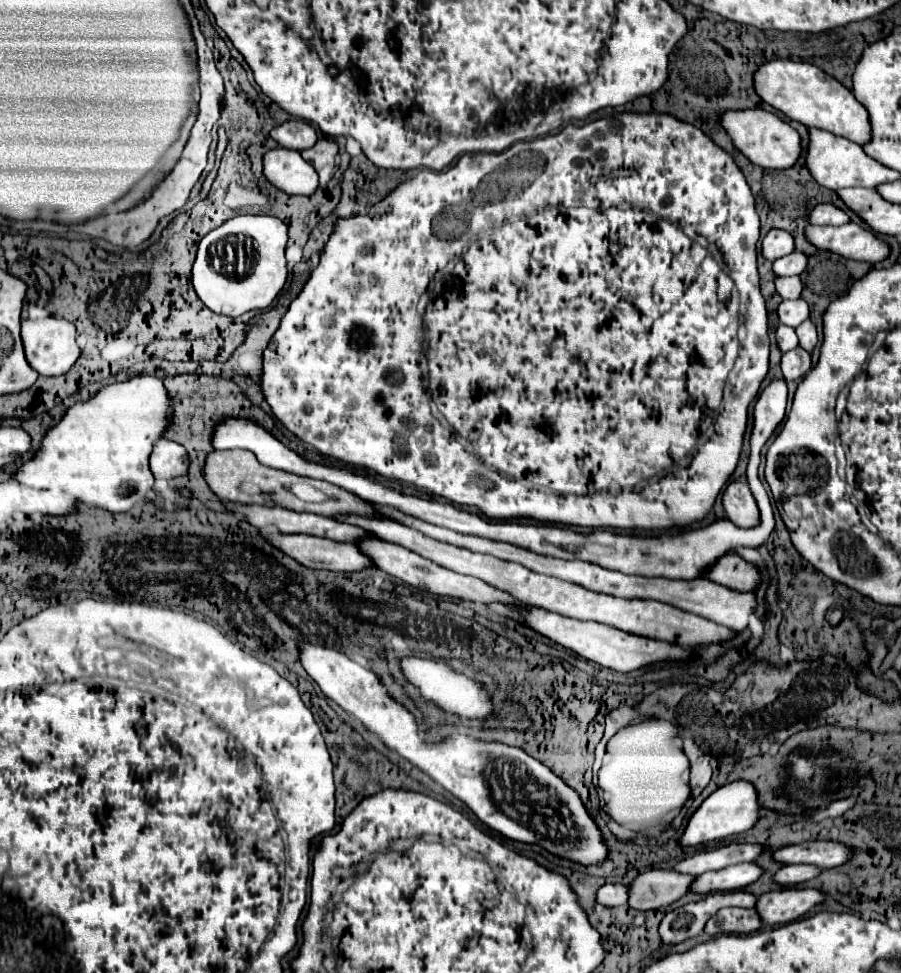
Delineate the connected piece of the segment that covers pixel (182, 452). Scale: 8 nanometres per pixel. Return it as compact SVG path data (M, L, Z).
M159 439L151 453L151 471L155 479L175 479L187 475L187 449L171 439Z

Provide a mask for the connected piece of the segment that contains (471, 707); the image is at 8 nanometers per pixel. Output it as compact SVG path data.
M409 657L401 661L403 665L403 673L405 677L417 685L421 689L421 695L433 703L437 703L439 707L443 707L445 711L453 713L453 715L461 715L465 719L483 719L485 715L491 713L491 701L489 695L485 691L479 689L479 685L469 679L463 677L459 673L455 673L453 669L445 667L443 661L429 661L429 659L417 659L417 657Z

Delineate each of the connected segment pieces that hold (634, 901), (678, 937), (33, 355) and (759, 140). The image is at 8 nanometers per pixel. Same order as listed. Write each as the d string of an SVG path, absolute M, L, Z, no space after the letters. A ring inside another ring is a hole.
M653 869L647 873L641 873L631 883L631 897L629 905L633 909L655 909L655 907L667 907L687 895L691 891L695 877L683 875L677 871L665 871L665 869Z
M729 891L729 893L711 893L695 903L687 903L675 911L669 911L661 925L659 935L663 943L681 943L699 935L713 913L723 907L755 907L757 895L747 891Z
M45 317L37 321L27 319L21 323L21 339L23 339L25 357L29 365L43 377L65 375L79 359L79 347L75 341L75 325L65 319L59 319L59 317Z
M763 109L731 111L723 115L723 127L733 139L733 145L755 165L763 169L791 169L801 157L801 135L787 121Z

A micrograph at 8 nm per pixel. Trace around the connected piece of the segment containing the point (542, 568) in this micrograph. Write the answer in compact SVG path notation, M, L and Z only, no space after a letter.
M375 505L375 507L383 515L391 517L391 519L397 519L399 523L419 529L427 537L435 537L439 541L447 541L451 545L459 545L459 547L465 547L465 549L471 549L471 551L477 551L477 553L487 553L487 555L493 555L493 557L505 559L505 561L515 561L515 563L527 565L527 569L531 569L535 573L543 573L543 575L549 575L549 577L559 577L559 579L565 579L565 581L583 585L585 589L591 589L591 591L597 591L597 593L607 593L607 595L617 595L617 597L627 597L627 599L655 599L655 601L661 601L661 603L679 607L683 611L695 613L699 617L705 617L709 621L715 621L715 623L725 625L725 627L735 629L735 631L743 631L747 627L751 615L755 615L755 609L757 609L757 597L755 597L755 593L739 593L739 591L733 591L733 589L723 587L723 585L719 585L715 581L709 581L709 579L667 581L663 577L649 579L649 577L623 575L619 571L609 571L609 569L603 569L599 565L593 565L593 563L563 561L563 559L555 559L555 557L537 555L533 551L527 551L527 549L521 549L521 547L515 547L515 545L509 545L509 543L497 543L497 541L489 541L489 539L483 539L483 537L475 537L475 535L461 535L461 533L455 533L451 529L435 527L435 525L429 525L425 521L413 519L409 515L401 515L401 513L397 513L397 509L391 509L391 507L383 507L383 505Z

